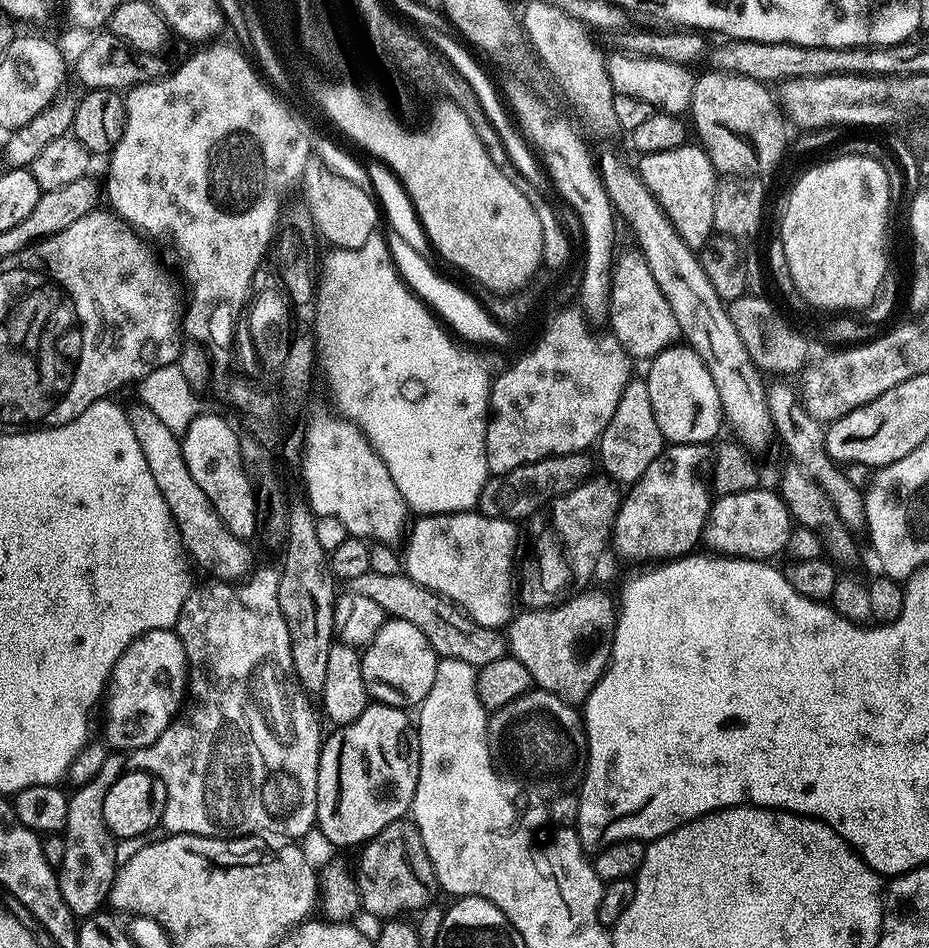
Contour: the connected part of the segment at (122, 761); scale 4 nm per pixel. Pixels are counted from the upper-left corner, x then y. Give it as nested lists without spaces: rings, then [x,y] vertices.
[[[112,750],[106,762],[99,767],[98,774],[85,782],[68,797],[67,826],[63,837],[66,842],[66,858],[58,870],[60,888],[66,905],[77,918],[87,918],[101,911],[109,903],[112,895],[112,883],[116,880],[118,859],[117,841],[106,826],[106,794],[110,786],[126,771],[126,756],[123,751]]]

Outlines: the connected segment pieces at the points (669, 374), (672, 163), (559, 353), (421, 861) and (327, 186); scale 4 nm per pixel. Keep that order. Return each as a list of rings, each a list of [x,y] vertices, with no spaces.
[[[677,342],[670,348],[663,348],[653,356],[647,365],[646,383],[650,390],[650,406],[654,406],[654,422],[658,422],[658,430],[662,430],[668,444],[708,444],[722,428],[722,413],[718,386],[714,386],[714,378],[710,378],[710,370],[706,370],[706,362],[698,358],[698,354],[687,344]]]
[[[689,142],[674,150],[646,152],[639,157],[638,171],[650,194],[662,206],[666,218],[678,230],[678,238],[694,249],[702,247],[714,235],[714,194],[718,173],[704,149]]]
[[[579,307],[564,308],[544,328],[544,333],[536,340],[536,345],[525,356],[520,356],[500,377],[492,380],[492,393],[488,395],[488,429],[486,430],[486,458],[488,459],[488,471],[492,476],[505,476],[510,470],[518,470],[518,466],[526,466],[530,462],[544,460],[547,456],[565,456],[571,452],[588,452],[599,441],[600,436],[606,430],[610,418],[614,418],[614,410],[618,410],[618,402],[626,390],[628,383],[633,380],[633,357],[618,342],[618,338],[611,331],[595,332],[593,321],[588,312]]]
[[[411,819],[390,822],[386,830],[382,830],[373,840],[363,845],[359,852],[360,861],[356,864],[356,870],[354,868],[354,877],[356,890],[360,895],[360,907],[365,913],[368,911],[370,915],[380,916],[379,918],[396,918],[401,914],[408,914],[404,912],[415,913],[427,904],[433,903],[435,896],[432,895],[437,895],[438,892],[434,866],[430,862],[430,854],[426,854],[422,834]]]
[[[309,162],[305,167],[303,192],[313,226],[332,243],[333,249],[360,248],[366,238],[370,238],[370,234],[378,231],[376,223],[381,223],[382,216],[377,201],[363,187],[343,180],[342,177],[332,176],[322,164],[320,166],[316,162]]]

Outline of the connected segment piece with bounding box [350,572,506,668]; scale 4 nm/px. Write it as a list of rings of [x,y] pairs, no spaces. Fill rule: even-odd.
[[[367,572],[359,578],[350,581],[350,590],[362,598],[369,598],[382,607],[385,615],[414,624],[425,634],[431,648],[444,659],[457,658],[475,668],[498,661],[506,654],[505,637],[497,629],[478,627],[465,620],[455,605],[443,597],[434,595],[432,591],[418,586],[404,573],[398,575],[382,575]]]

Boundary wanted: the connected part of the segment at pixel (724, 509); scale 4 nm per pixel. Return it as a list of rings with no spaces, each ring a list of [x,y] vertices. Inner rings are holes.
[[[761,486],[742,494],[717,495],[712,501],[712,510],[704,527],[703,543],[709,544],[713,553],[731,556],[737,560],[771,561],[787,549],[792,538],[794,521],[792,511],[780,496],[779,491],[767,492]]]

